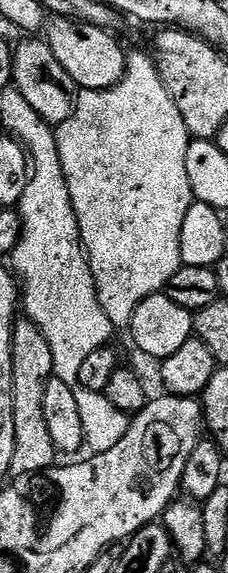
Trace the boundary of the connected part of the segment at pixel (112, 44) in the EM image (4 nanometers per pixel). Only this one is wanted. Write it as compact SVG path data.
M67 17L53 18L46 29L46 42L54 49L54 57L58 57L62 69L74 77L77 88L86 91L110 89L124 80L128 69L126 51L114 36L112 31Z

